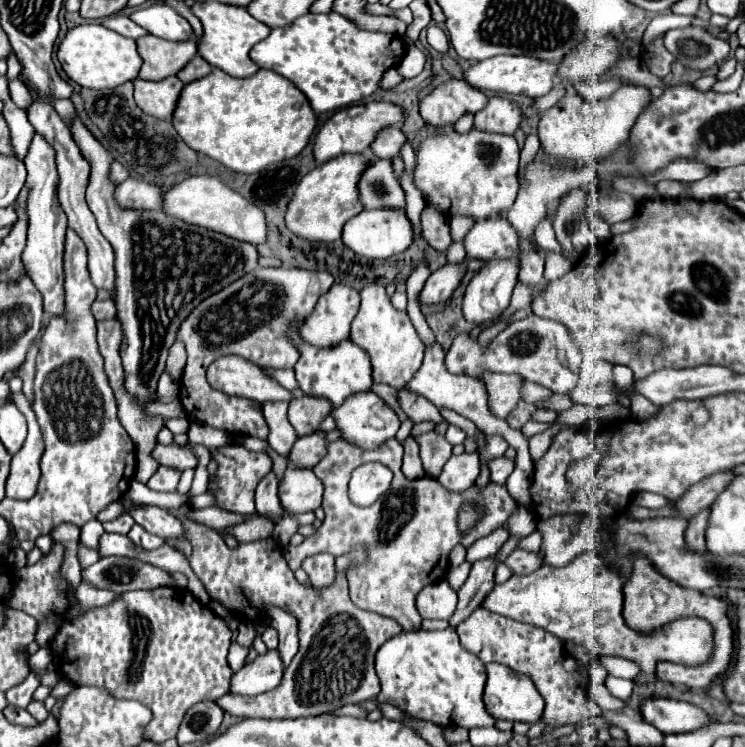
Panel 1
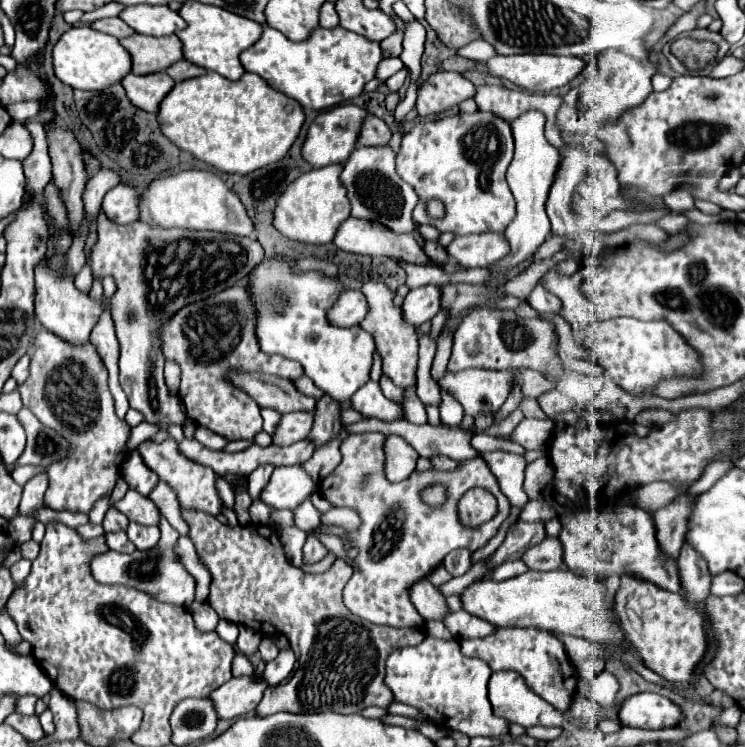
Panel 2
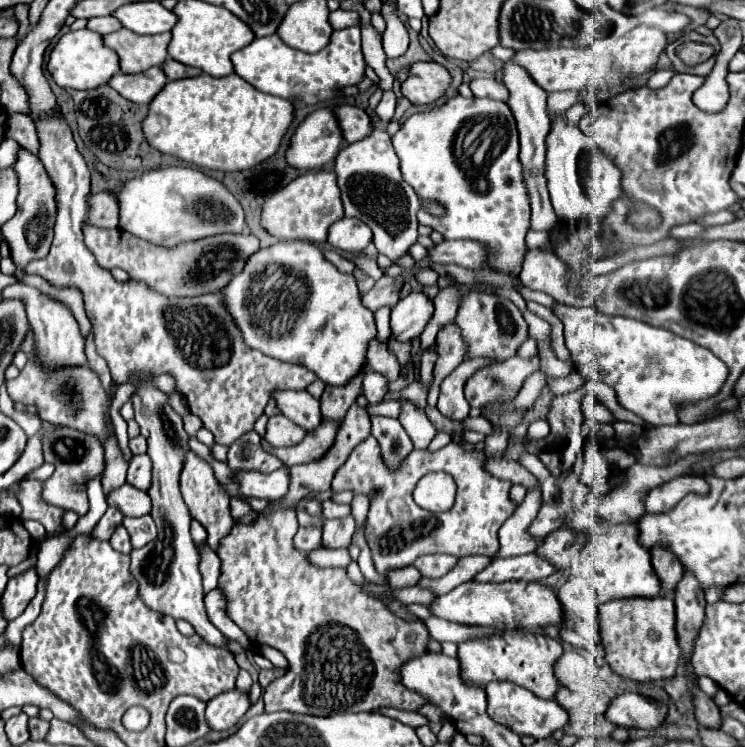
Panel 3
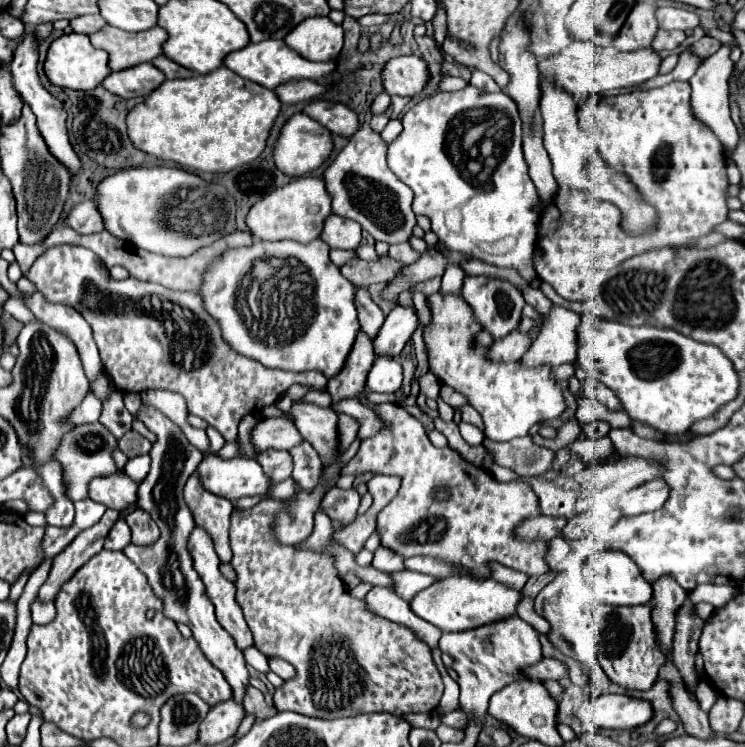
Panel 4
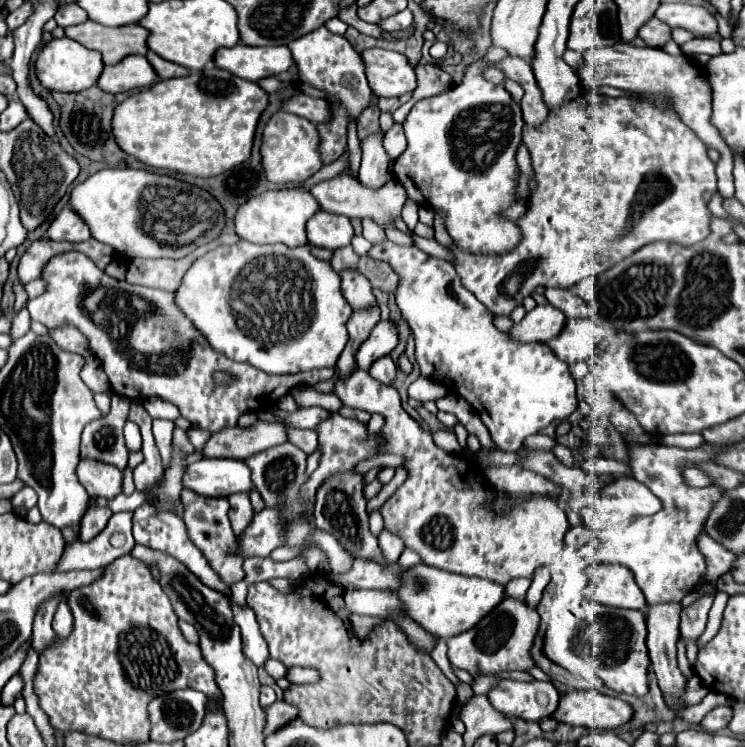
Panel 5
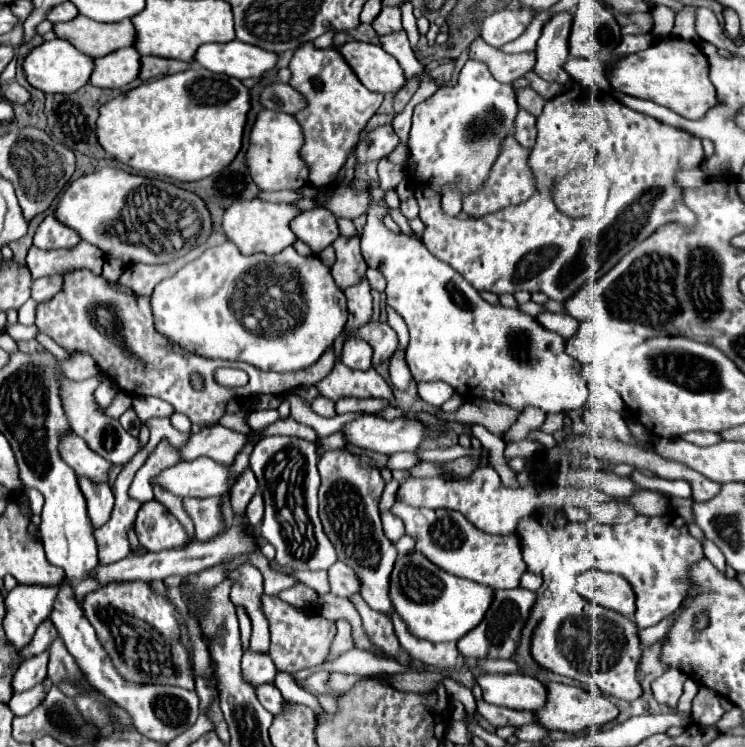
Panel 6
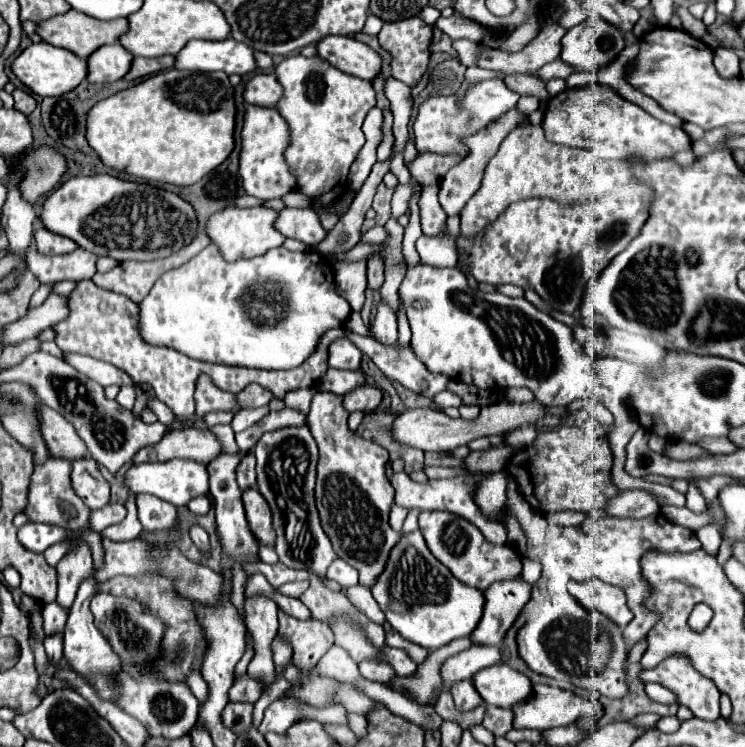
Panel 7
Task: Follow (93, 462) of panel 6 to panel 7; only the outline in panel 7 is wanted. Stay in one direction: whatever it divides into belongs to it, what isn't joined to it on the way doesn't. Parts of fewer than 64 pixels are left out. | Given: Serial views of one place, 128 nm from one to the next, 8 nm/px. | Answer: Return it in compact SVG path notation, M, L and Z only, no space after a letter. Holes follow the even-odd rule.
M40 406L40 410L42 410L40 430L42 430L42 436L44 436L52 456L58 456L68 462L80 460L80 458L90 458L86 444L76 434L74 426L68 420L64 420L64 416L60 416L56 410L52 410L48 406Z

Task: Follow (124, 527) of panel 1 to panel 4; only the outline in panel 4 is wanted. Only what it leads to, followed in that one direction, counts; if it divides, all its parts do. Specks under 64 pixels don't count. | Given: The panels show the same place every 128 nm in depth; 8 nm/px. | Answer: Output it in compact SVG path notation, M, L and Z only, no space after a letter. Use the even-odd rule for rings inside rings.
M106 510L96 526L80 532L52 560L52 568L50 568L48 580L40 588L40 600L52 602L56 598L56 592L60 590L60 584L64 580L68 580L68 576L72 576L72 572L76 572L76 568L80 568L80 564L88 562L96 552L100 552L104 548L104 540L106 540L108 532L112 530L112 526L116 524L118 518L120 518L120 512Z

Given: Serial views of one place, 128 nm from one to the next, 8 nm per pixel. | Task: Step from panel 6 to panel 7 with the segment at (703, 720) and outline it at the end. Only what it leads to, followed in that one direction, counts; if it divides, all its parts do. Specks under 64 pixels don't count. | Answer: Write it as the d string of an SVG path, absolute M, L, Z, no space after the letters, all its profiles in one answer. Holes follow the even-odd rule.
M664 660L652 670L640 672L644 682L658 682L678 694L678 702L688 706L700 720L720 718L720 692L718 688L688 664L688 660Z

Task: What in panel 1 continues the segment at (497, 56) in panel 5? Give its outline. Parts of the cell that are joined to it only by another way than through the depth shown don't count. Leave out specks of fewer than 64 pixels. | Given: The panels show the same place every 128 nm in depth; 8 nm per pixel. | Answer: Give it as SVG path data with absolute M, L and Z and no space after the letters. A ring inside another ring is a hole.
M448 132L424 140L418 148L418 166L414 170L416 186L424 192L428 204L438 206L446 216L468 214L476 220L504 216L518 194L518 158L520 148L514 136L476 132Z

